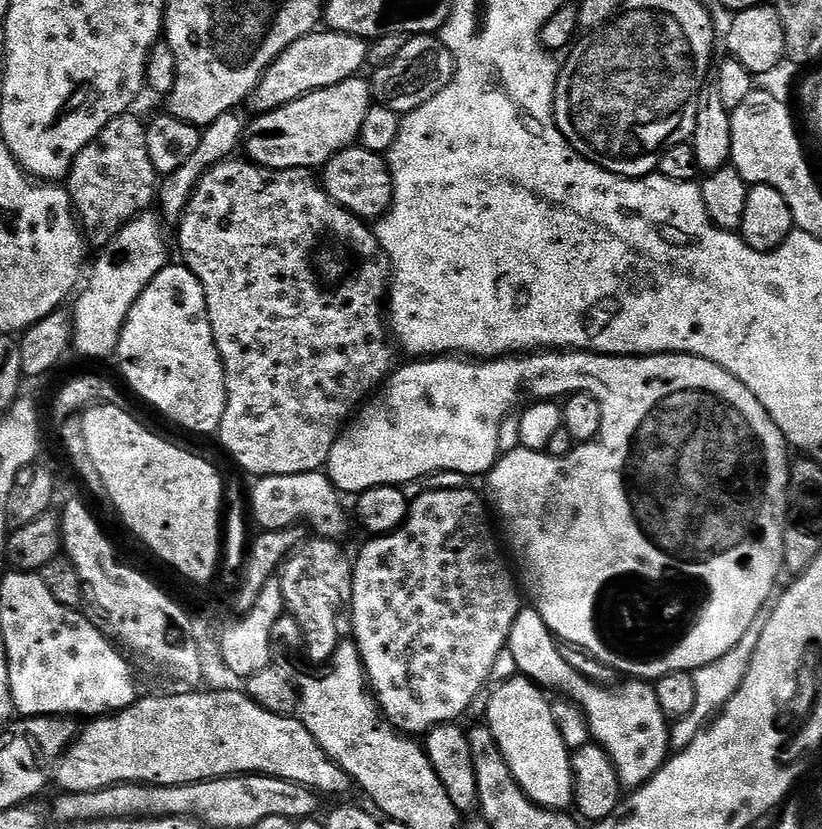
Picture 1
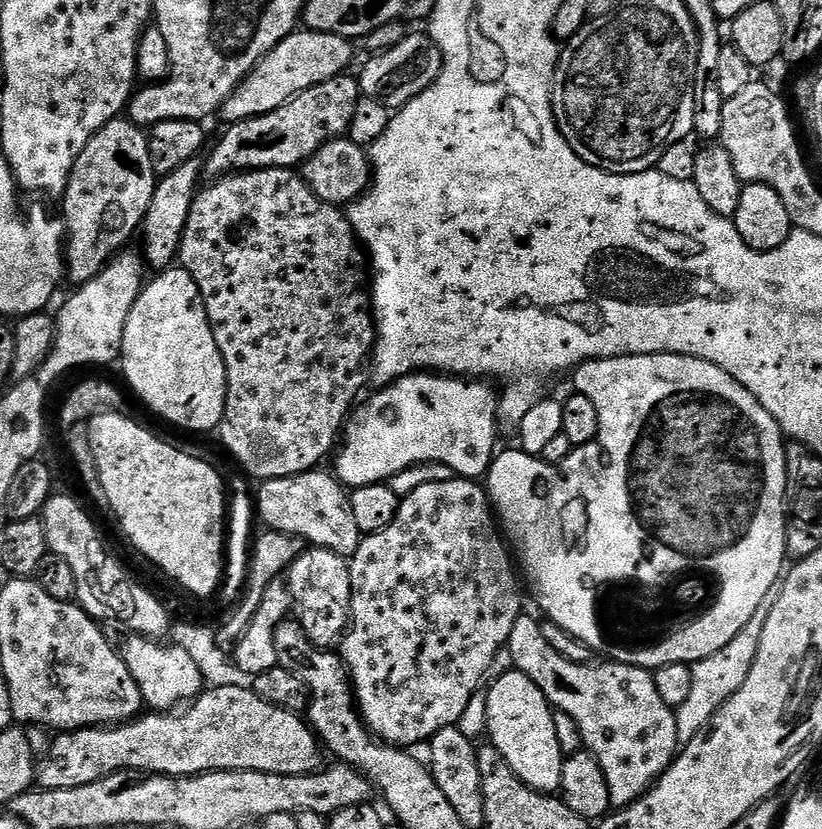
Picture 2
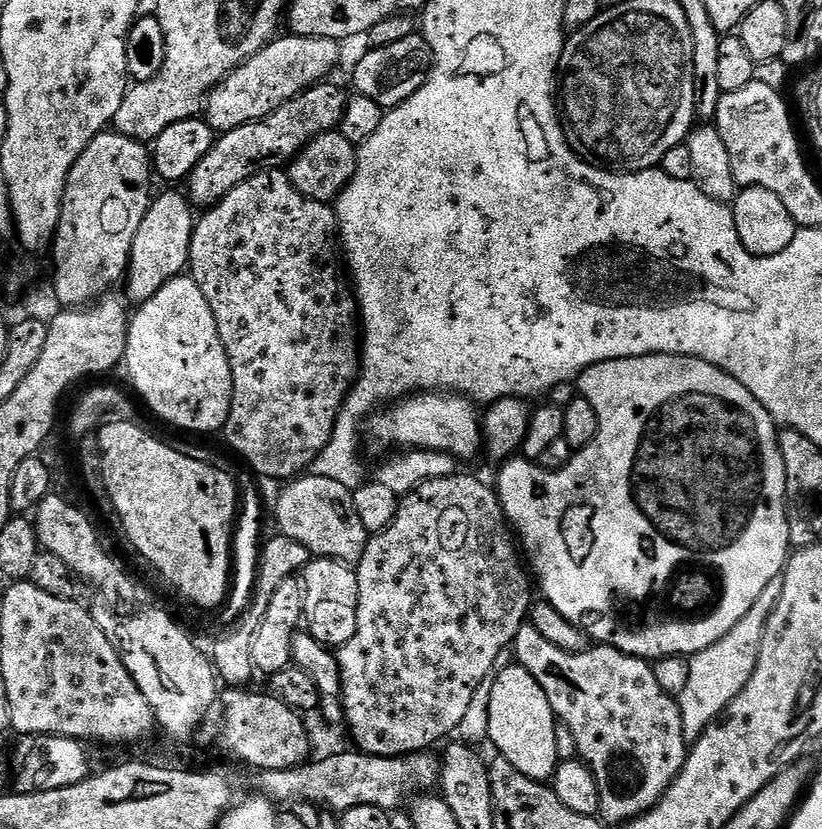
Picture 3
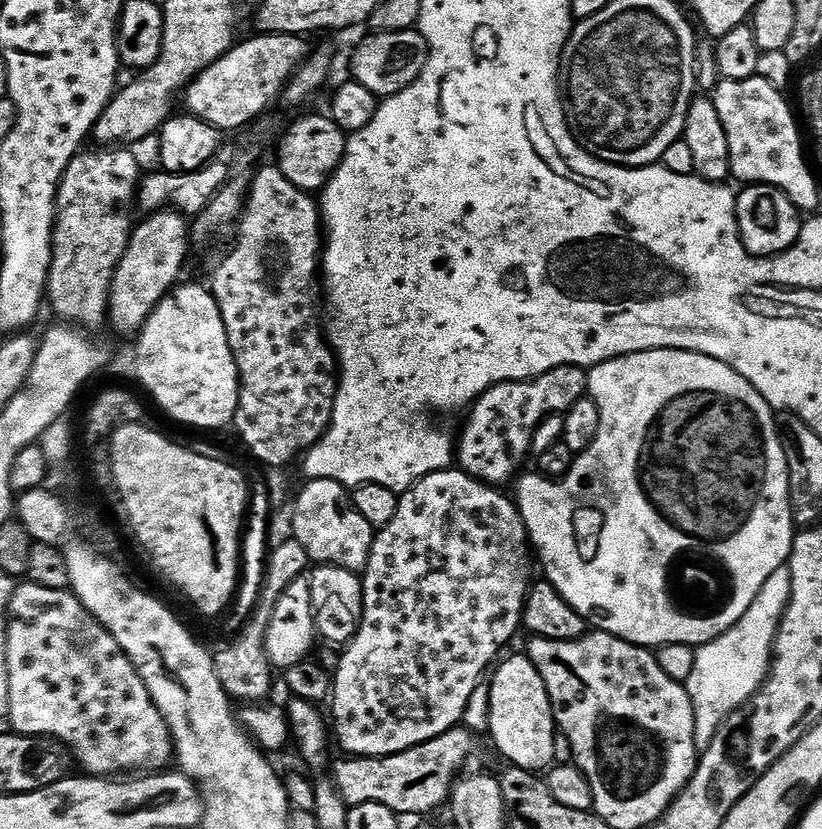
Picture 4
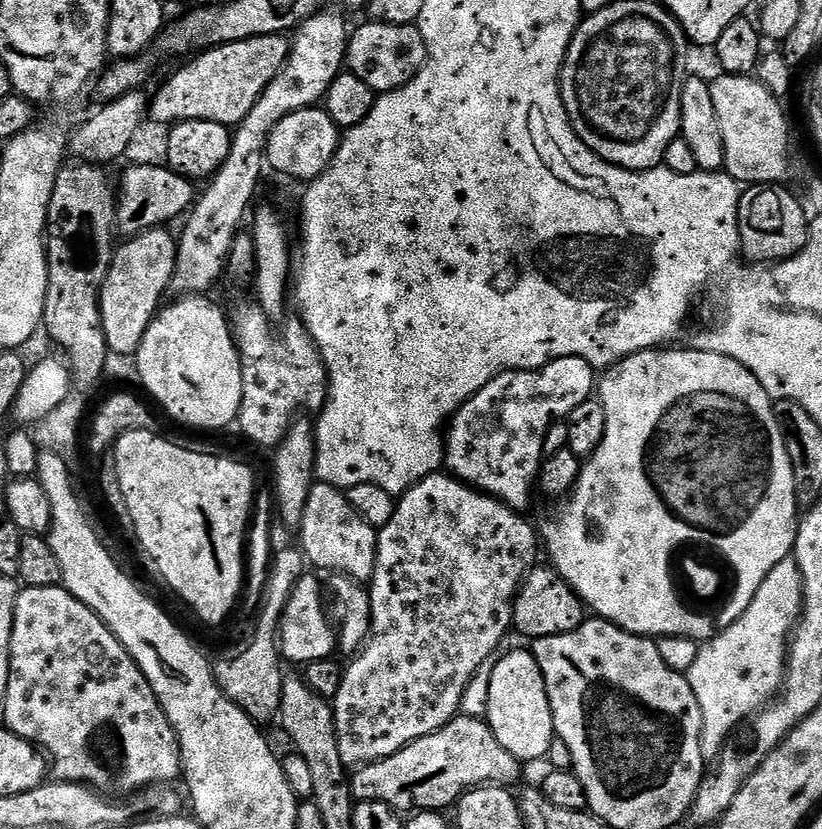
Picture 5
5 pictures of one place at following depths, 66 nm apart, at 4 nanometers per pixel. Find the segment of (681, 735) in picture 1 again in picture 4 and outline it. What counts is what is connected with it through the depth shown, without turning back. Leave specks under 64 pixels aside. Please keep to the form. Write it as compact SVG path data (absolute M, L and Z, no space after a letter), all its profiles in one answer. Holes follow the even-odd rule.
M787 567L774 570L766 578L766 586L758 590L758 598L750 602L750 610L709 644L696 648L694 671L687 682L690 702L694 708L694 738L697 745L707 746L721 731L720 723L731 712L747 705L760 691L768 678L768 668L772 665L772 644L776 641L776 631L790 602L790 572Z

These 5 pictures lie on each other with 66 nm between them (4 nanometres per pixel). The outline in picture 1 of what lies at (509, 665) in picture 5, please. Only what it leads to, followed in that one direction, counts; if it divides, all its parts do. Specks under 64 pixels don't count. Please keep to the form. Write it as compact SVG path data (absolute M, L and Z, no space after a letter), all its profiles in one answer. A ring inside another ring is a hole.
M527 678L508 679L496 689L488 697L486 723L518 786L544 808L567 809L572 804L572 757L554 726L549 697Z

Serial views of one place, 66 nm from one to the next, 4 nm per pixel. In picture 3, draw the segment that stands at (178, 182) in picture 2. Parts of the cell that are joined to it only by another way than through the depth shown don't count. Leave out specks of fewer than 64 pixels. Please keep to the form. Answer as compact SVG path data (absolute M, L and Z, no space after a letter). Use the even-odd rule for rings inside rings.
M183 191L180 192L164 192L160 197L157 195L149 203L148 213L142 218L142 226L138 226L138 234L134 234L134 246L130 250L128 271L123 281L123 291L133 305L145 304L166 282L187 269L194 208L189 197Z

